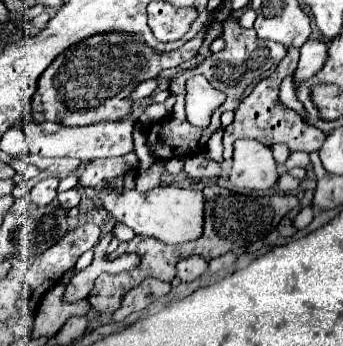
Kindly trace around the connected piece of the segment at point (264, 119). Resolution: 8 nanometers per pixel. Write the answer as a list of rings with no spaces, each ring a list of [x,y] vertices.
[[[288,49],[286,57],[280,61],[278,69],[270,77],[262,79],[258,83],[258,87],[240,103],[240,107],[236,109],[234,123],[224,129],[224,167],[230,167],[230,163],[232,163],[232,145],[234,145],[234,141],[236,139],[244,139],[244,137],[256,139],[256,141],[260,141],[266,147],[272,147],[274,143],[284,143],[284,145],[290,147],[290,151],[306,151],[306,153],[312,153],[312,151],[318,151],[322,147],[326,135],[320,129],[316,129],[316,127],[308,127],[296,111],[284,109],[276,101],[278,99],[280,81],[286,75],[290,75],[292,71],[296,71],[298,57],[300,57],[300,51],[298,49]]]

